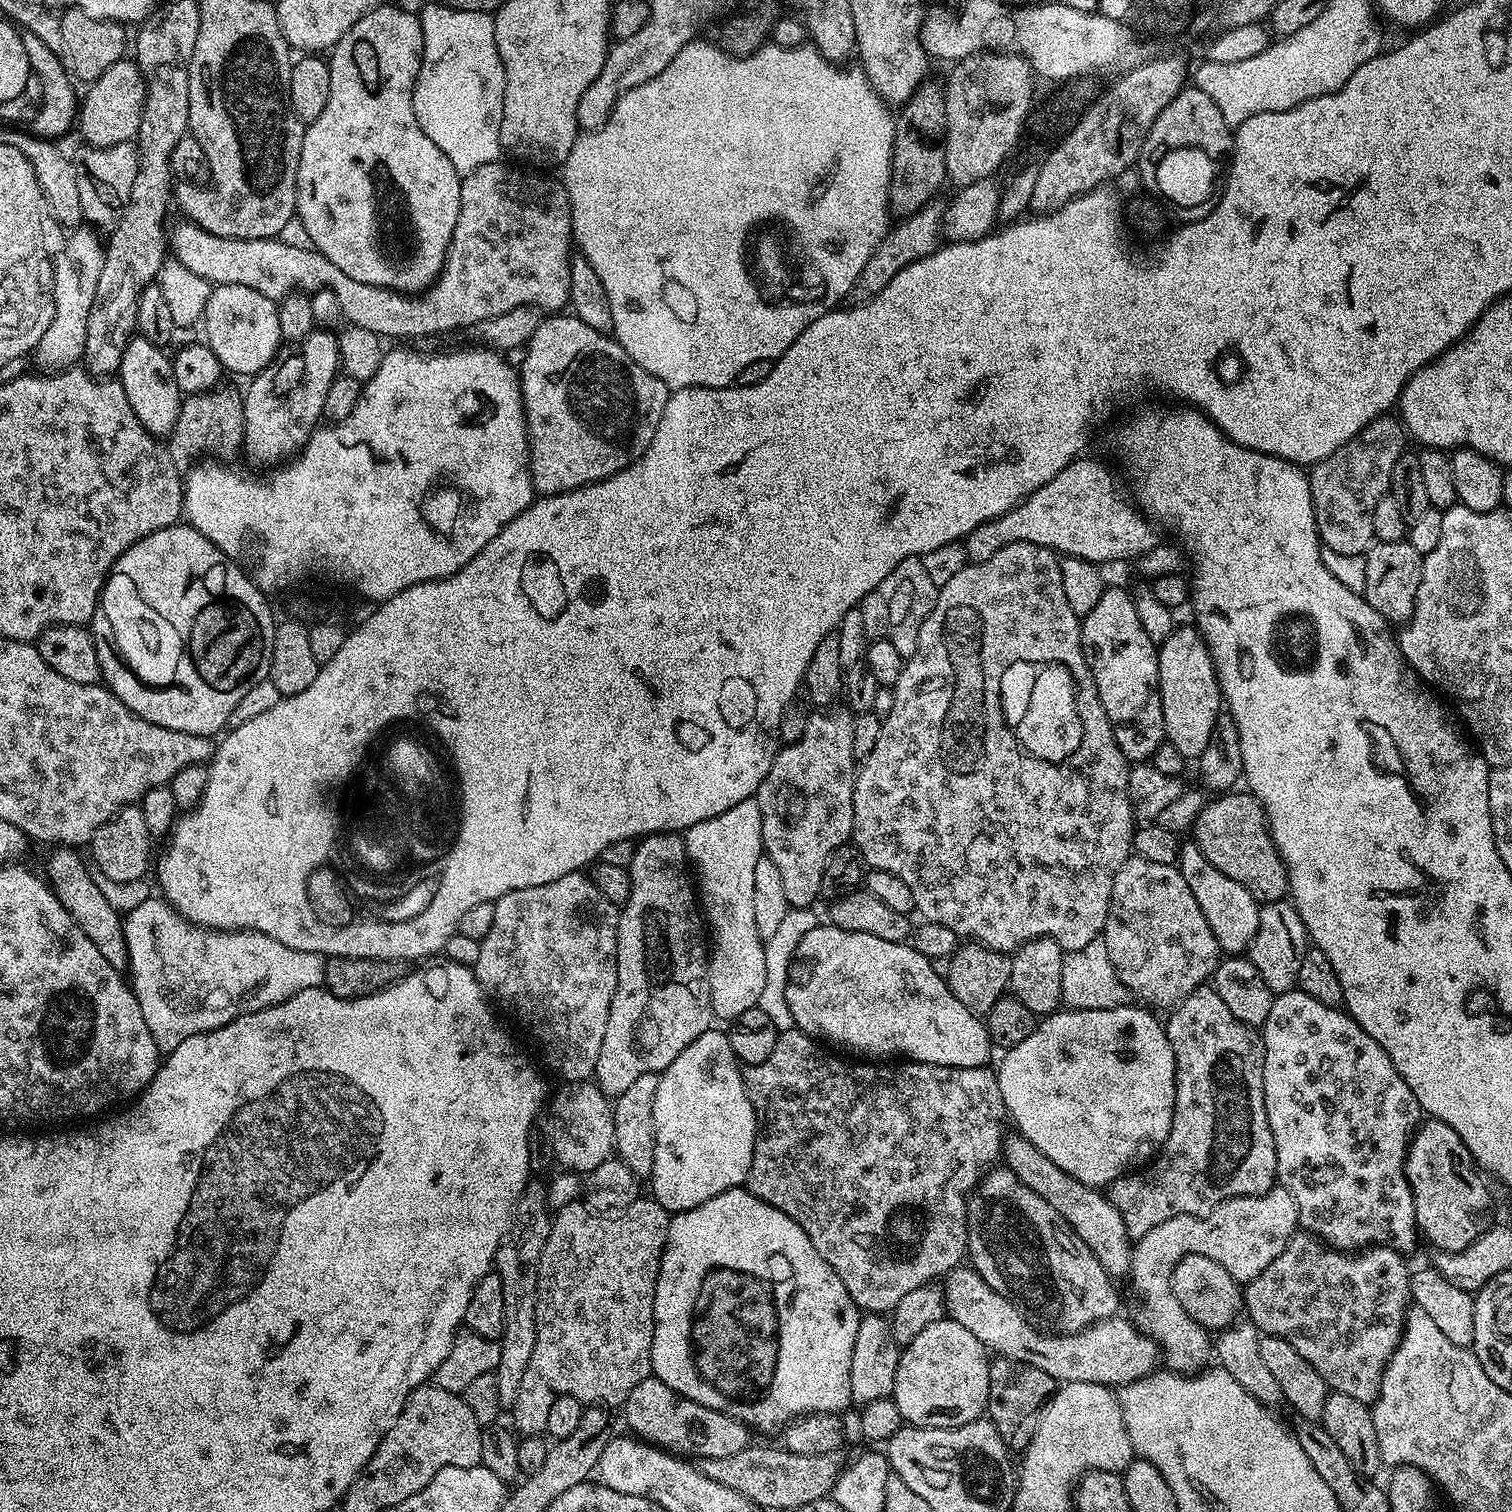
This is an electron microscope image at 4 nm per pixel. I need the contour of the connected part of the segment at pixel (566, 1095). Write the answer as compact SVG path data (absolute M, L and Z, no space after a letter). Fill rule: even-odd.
M569 1080L559 1086L561 1088L553 1096L551 1093L546 1108L553 1124L555 1163L561 1169L577 1174L592 1173L615 1151L611 1101L592 1080Z

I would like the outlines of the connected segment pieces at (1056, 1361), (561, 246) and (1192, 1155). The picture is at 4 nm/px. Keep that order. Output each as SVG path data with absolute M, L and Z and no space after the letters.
M971 1266L954 1268L947 1273L942 1280L942 1291L947 1315L966 1326L989 1353L1020 1366L1046 1370L1058 1382L1123 1386L1157 1371L1162 1356L1160 1348L1131 1319L1123 1320L1123 1315L1100 1320L1082 1332L1049 1334L1037 1327L1013 1301L990 1290Z
M504 163L483 164L461 179L460 213L448 247L448 257L444 260L444 269L431 288L416 295L398 292L395 288L379 288L366 282L354 282L354 278L342 274L342 270L338 270L330 258L312 248L301 250L295 246L286 246L278 238L218 238L198 225L187 222L171 225L167 237L170 256L173 261L190 270L191 274L207 280L212 286L250 286L250 290L258 290L258 294L266 294L266 298L277 302L297 290L313 294L329 288L337 295L340 316L344 320L348 319L347 323L351 327L370 330L381 338L393 336L396 342L408 342L412 335L432 336L435 332L452 332L455 328L468 330L482 320L494 319L515 307L530 307L548 314L559 313L563 309L560 307L565 307L570 298L570 262L574 255L572 203L568 190L559 179L547 180L544 176L535 176L532 173L535 171L523 167L511 168Z
M1211 986L1196 988L1181 1004L1177 1004L1175 1008L1171 1009L1169 1016L1172 1017L1166 1020L1166 1031L1176 1063L1176 1101L1174 1102L1174 1118L1170 1126L1170 1134L1159 1149L1160 1157L1158 1157L1158 1152L1155 1159L1147 1166L1119 1176L1113 1184L1107 1185L1106 1188L1109 1202L1114 1206L1114 1210L1118 1210L1118 1214L1122 1214L1122 1222L1126 1226L1129 1237L1132 1238L1139 1238L1142 1234L1146 1234L1146 1230L1154 1230L1154 1226L1158 1226L1158 1222L1166 1222L1166 1218L1205 1216L1230 1198L1266 1194L1277 1183L1274 1134L1270 1130L1270 1122L1266 1118L1266 1102L1264 1101L1264 1041L1261 1033L1255 1028L1238 1022L1234 1018L1234 1014L1230 1014L1230 1010L1224 1005L1222 998L1218 998L1216 989Z

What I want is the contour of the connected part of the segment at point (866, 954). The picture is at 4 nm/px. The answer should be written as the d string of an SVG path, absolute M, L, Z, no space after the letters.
M824 922L814 930L807 932L796 948L790 982L786 986L786 1002L790 1006L790 1014L794 1014L794 1022L800 1031L817 1042L823 1042L825 1045L833 1044L834 1047L841 1048L841 1050L836 1049L841 1053L853 1052L856 1055L853 1057L856 1058L867 1058L872 1062L880 1062L885 1058L903 1058L905 1061L917 1064L937 1064L951 1068L985 1067L989 1063L988 1055L994 1052L994 1045L989 1039L985 1021L975 1012L966 1010L966 1006L962 1006L962 1002L958 1002L958 998L954 998L954 994L948 988L947 979L941 973L940 976L936 973L935 966L937 965L931 959L920 954L911 943L885 942L882 938L874 938L874 934L858 934L850 930L835 928L832 924Z

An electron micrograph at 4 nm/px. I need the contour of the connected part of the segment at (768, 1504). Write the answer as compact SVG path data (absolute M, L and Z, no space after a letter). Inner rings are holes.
M749 1446L738 1450L738 1454L729 1454L727 1458L710 1458L703 1461L702 1471L706 1478L714 1478L714 1482L722 1482L722 1486L730 1486L730 1490L738 1490L740 1494L754 1501L761 1510L768 1508L788 1508L794 1510L798 1506L806 1506L806 1502L814 1502L814 1498L829 1495L834 1482L840 1477L840 1470L846 1463L843 1451L837 1450L807 1456L794 1454L783 1446L777 1448L755 1448Z

